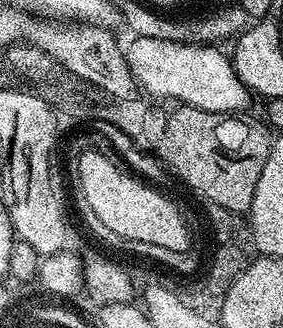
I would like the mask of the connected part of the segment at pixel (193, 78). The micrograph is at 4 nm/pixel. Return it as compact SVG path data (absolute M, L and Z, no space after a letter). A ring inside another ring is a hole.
M137 37L131 41L124 50L124 59L137 87L143 93L145 90L149 99L173 98L173 103L215 114L236 114L247 108L250 91L238 80L231 57L215 45Z

